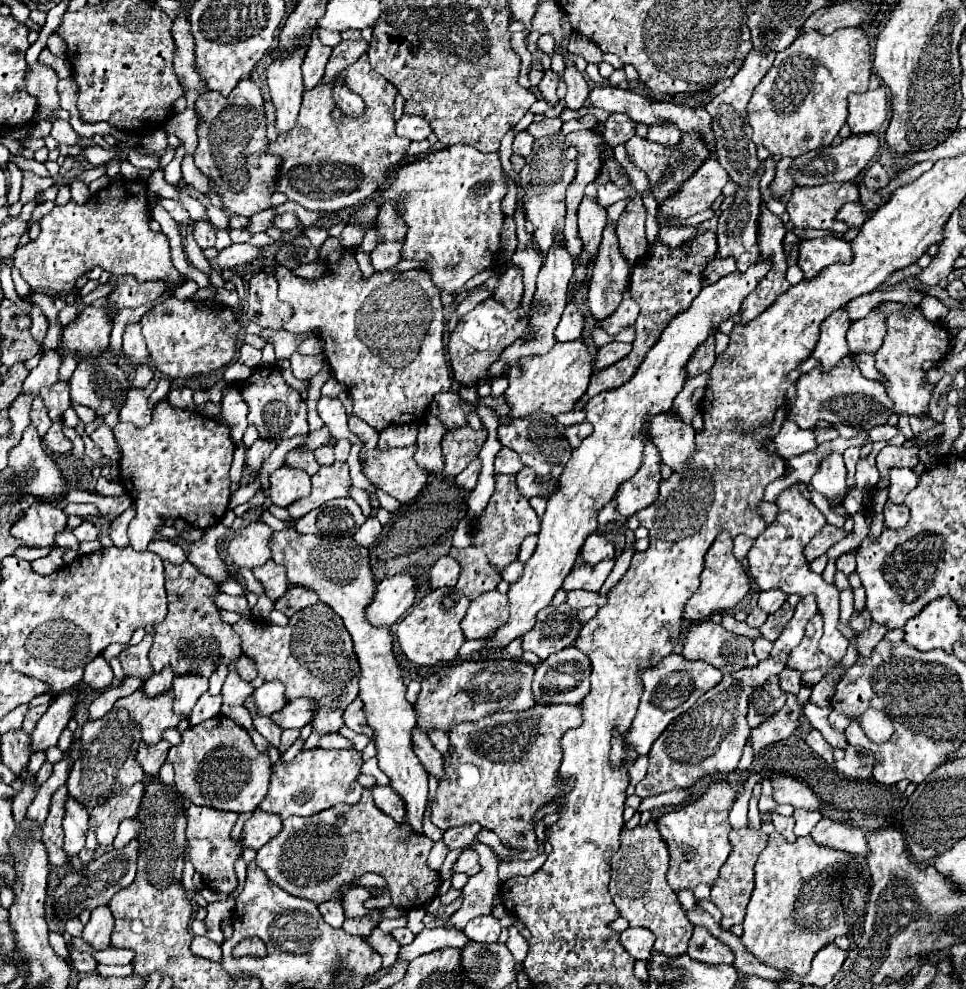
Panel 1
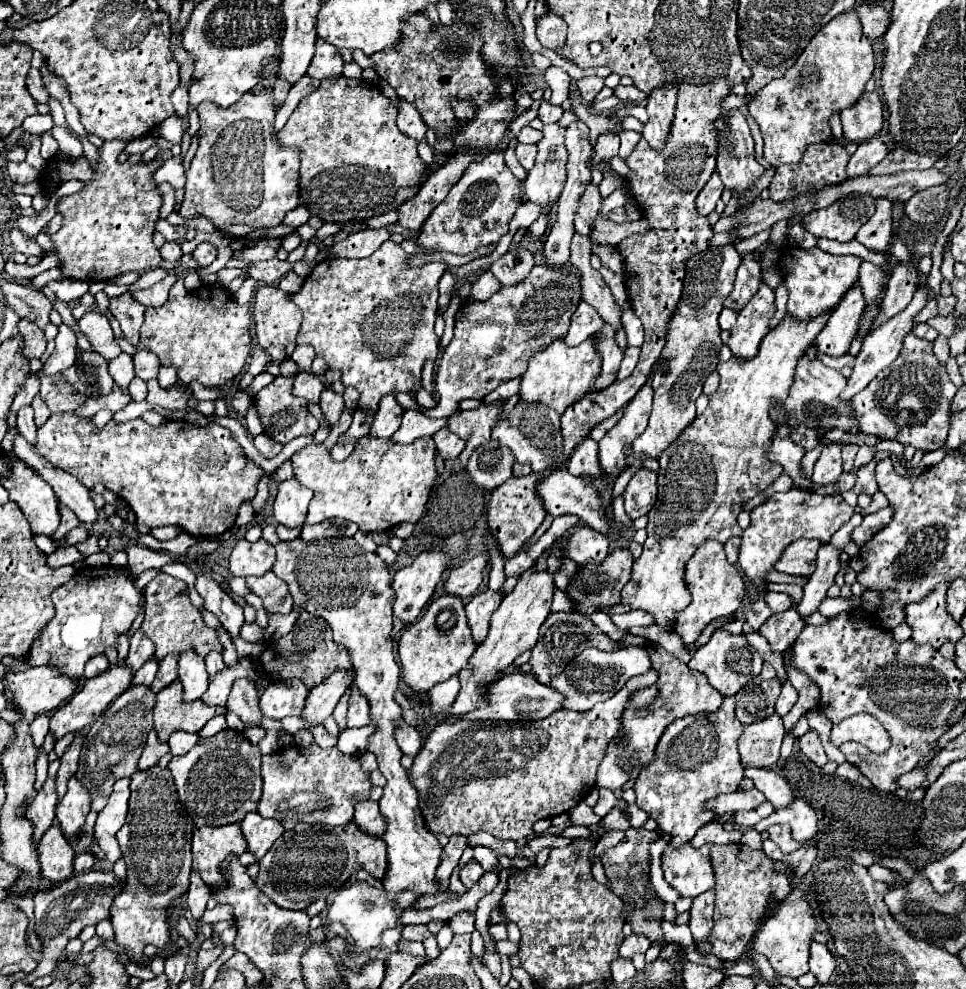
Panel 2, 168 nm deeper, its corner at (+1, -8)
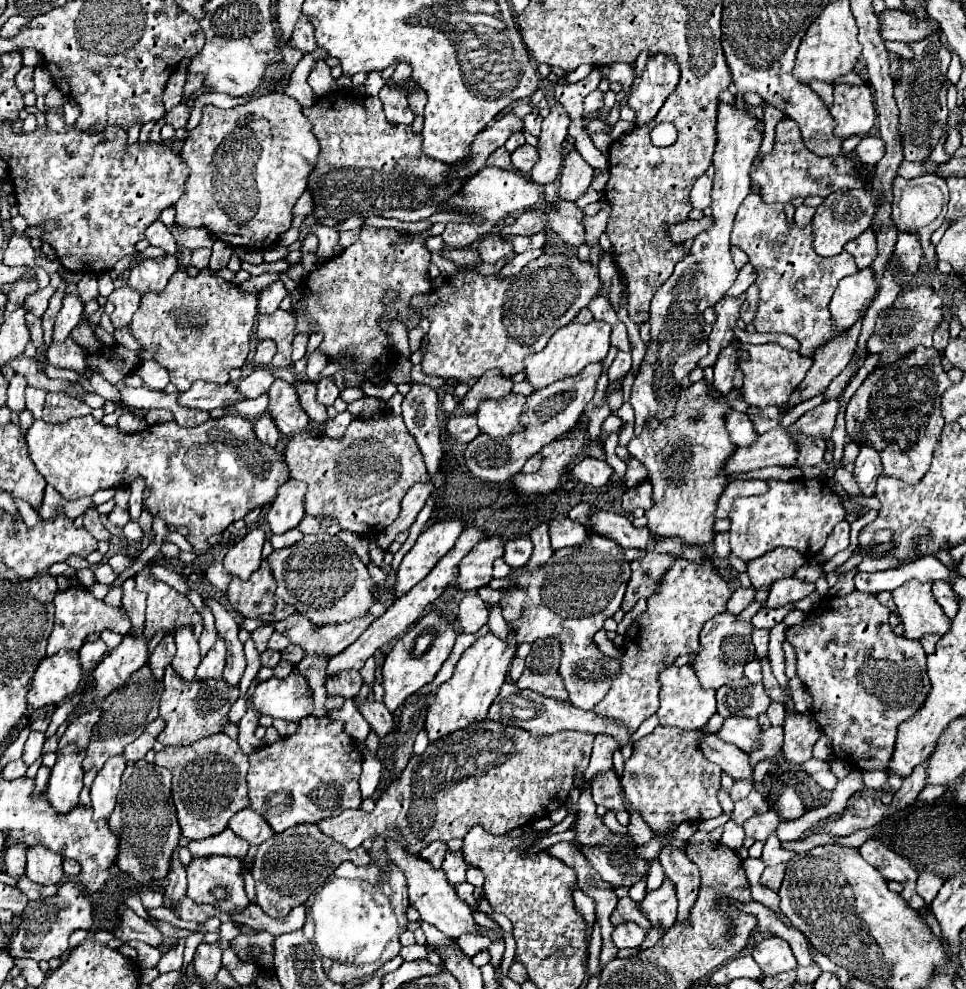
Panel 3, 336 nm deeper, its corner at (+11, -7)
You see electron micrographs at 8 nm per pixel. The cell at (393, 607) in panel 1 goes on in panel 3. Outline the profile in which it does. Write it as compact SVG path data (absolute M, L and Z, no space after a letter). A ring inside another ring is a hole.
M452 517L432 525L416 539L414 547L406 553L396 571L396 585L392 591L396 599L406 595L436 567L436 563L454 547L462 529L462 519Z

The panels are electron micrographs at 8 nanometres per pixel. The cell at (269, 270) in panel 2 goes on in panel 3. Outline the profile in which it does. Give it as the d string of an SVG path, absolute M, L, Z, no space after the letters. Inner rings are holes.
M274 281L268 287L264 287L258 295L258 299L260 299L258 313L272 313L274 309L278 309L284 295L286 295L286 287L282 281Z

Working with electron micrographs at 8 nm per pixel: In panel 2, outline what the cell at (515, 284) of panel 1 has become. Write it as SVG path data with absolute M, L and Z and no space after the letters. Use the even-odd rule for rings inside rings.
M512 246L502 258L492 262L490 272L504 284L512 286L518 284L528 276L534 266L534 254L522 246Z

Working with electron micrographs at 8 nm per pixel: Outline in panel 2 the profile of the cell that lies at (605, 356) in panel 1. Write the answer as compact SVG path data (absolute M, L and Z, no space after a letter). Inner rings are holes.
M628 346L628 348L624 350L624 360L622 360L620 370L618 370L618 378L620 378L620 380L632 374L632 370L634 370L636 364L638 364L638 356L640 356L640 348Z

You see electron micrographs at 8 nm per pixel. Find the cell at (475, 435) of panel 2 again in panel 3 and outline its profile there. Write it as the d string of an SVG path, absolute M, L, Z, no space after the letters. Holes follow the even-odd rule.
M488 371L478 379L472 389L462 399L462 409L466 415L476 415L482 401L496 401L506 397L512 391L512 381L498 375L498 371Z

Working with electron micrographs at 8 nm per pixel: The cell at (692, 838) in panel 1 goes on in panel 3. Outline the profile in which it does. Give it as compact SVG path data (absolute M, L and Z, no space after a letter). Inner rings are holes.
M664 879L664 883L658 889L648 891L642 901L644 915L650 919L652 927L662 927L662 929L670 929L674 925L676 907L678 907L676 885L670 879Z

